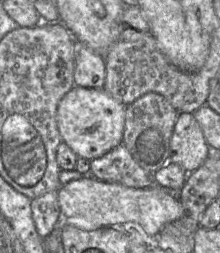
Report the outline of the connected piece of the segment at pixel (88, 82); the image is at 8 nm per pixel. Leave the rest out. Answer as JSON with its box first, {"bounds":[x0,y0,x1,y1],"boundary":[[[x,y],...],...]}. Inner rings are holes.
{"bounds":[74,40,106,89],"boundary":[[[75,40],[74,59],[75,85],[85,88],[103,89],[106,79],[104,56]]]}

